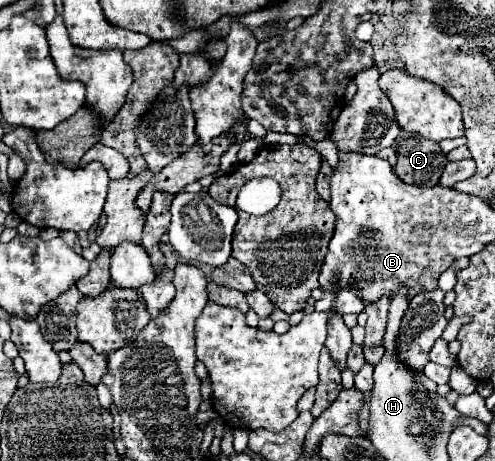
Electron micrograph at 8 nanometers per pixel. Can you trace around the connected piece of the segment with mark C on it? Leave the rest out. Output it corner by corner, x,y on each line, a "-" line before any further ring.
399,136
393,144
397,164
393,172
411,186
437,186
447,164
445,154
437,142
421,136

